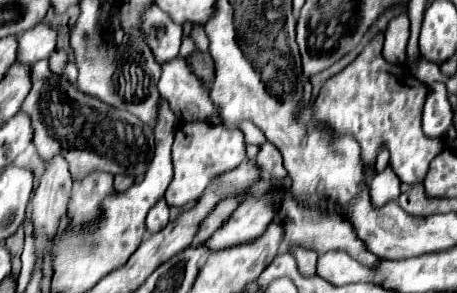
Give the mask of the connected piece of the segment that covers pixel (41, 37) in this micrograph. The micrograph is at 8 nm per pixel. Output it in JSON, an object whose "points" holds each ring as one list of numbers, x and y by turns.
{"points":[[38,23,18,37,18,61,26,65,36,63,38,59,50,57,54,47,56,47,56,31,44,23]]}

